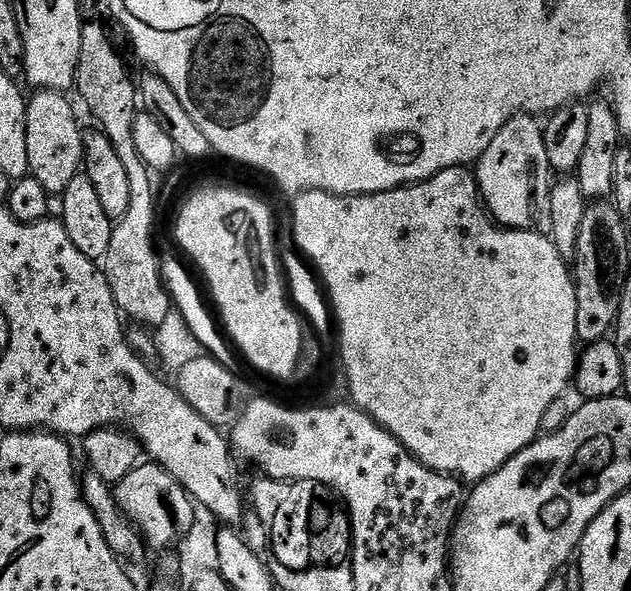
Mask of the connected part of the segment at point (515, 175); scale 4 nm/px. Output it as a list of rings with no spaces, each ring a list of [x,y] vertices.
[[[519,113],[510,117],[496,131],[496,139],[488,143],[488,151],[476,162],[476,176],[478,178],[478,192],[482,195],[482,204],[487,213],[494,218],[497,224],[504,229],[529,229],[535,228],[534,220],[538,212],[543,212],[544,206],[550,200],[550,187],[552,184],[552,170],[548,159],[548,147],[544,143],[544,129],[539,118],[528,113]]]

